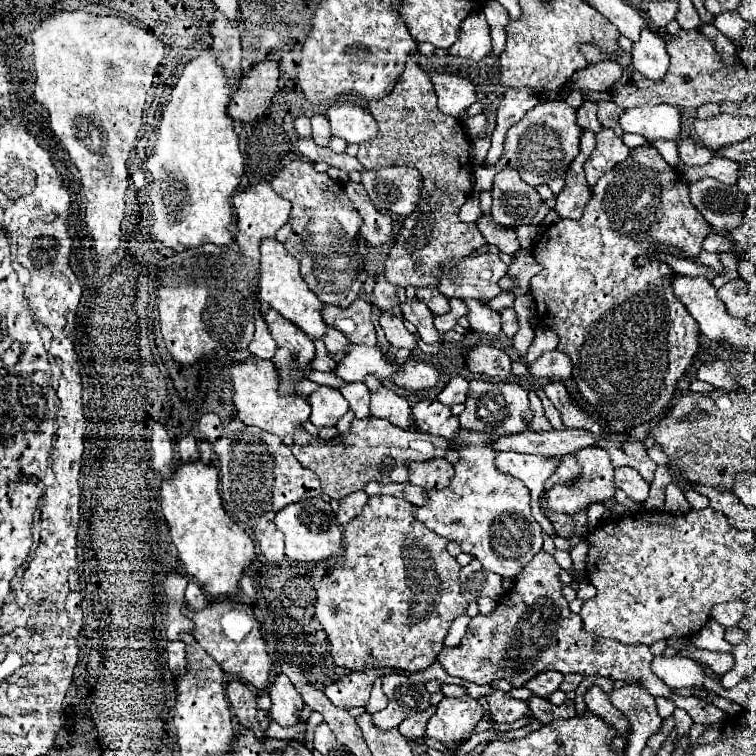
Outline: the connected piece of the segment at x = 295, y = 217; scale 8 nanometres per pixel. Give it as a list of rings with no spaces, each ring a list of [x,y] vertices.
[[[292,161],[272,181],[272,189],[292,203],[292,235],[284,243],[286,251],[300,261],[300,273],[322,303],[348,307],[360,295],[362,255],[358,253],[358,231],[362,217],[342,189],[344,185],[318,173],[308,161]]]

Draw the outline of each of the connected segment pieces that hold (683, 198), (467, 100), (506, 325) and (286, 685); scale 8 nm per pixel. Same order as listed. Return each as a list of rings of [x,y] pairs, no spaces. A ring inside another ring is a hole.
[[[642,147],[642,149],[632,149],[626,161],[622,161],[620,165],[616,165],[616,169],[612,169],[612,171],[604,173],[604,177],[600,177],[600,181],[594,187],[594,195],[588,201],[580,221],[560,219],[558,223],[550,225],[544,231],[544,235],[540,237],[536,247],[532,249],[532,255],[534,255],[536,263],[542,265],[542,271],[536,277],[532,277],[532,287],[530,287],[530,295],[534,297],[534,303],[536,303],[536,317],[538,317],[538,321],[542,325],[546,325],[552,331],[556,331],[556,335],[560,339],[556,351],[562,351],[562,353],[566,353],[572,359],[572,365],[574,365],[572,377],[578,383],[582,399],[598,411],[600,419],[604,419],[604,423],[606,423],[610,433],[630,433],[634,429],[634,425],[652,423],[652,421],[658,421],[660,417],[664,417],[664,413],[670,407],[670,401],[674,399],[676,383],[688,373],[688,369],[692,365],[692,359],[694,359],[694,355],[696,355],[696,351],[700,347],[700,327],[696,325],[696,319],[688,313],[688,309],[672,293],[674,271],[666,263],[662,263],[658,259],[650,259],[650,263],[646,263],[646,265],[636,265],[636,257],[652,253],[652,245],[668,245],[672,249],[682,251],[686,257],[696,257],[696,255],[700,255],[702,241],[704,241],[704,237],[708,233],[710,233],[710,225],[704,221],[704,217],[692,205],[690,195],[688,195],[688,185],[660,157],[656,147]]]
[[[430,73],[430,79],[434,83],[434,91],[438,97],[438,107],[444,115],[450,117],[462,117],[468,107],[474,103],[476,93],[474,85],[454,73]]]
[[[504,309],[500,315],[502,315],[502,331],[508,335],[508,339],[514,339],[514,335],[518,333],[518,319],[514,309]]]
[[[278,675],[274,679],[270,687],[270,699],[272,699],[270,715],[278,725],[290,727],[300,721],[300,711],[304,709],[304,701],[286,675]]]

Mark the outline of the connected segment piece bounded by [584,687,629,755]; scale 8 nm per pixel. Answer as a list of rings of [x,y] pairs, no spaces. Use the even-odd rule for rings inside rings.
[[[592,687],[590,691],[586,691],[584,701],[586,701],[588,711],[590,711],[592,715],[600,717],[602,721],[606,721],[608,725],[616,730],[617,733],[614,735],[610,747],[612,747],[612,751],[624,755],[624,747],[626,747],[627,744],[626,735],[629,729],[628,719],[624,717],[624,713],[620,713],[620,711],[608,701],[606,693],[604,693],[600,687]]]

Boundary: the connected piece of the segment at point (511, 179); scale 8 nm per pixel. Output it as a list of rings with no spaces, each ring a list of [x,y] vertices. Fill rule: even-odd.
[[[504,169],[494,177],[492,197],[492,217],[506,227],[530,223],[542,205],[538,191],[522,181],[514,169]]]

